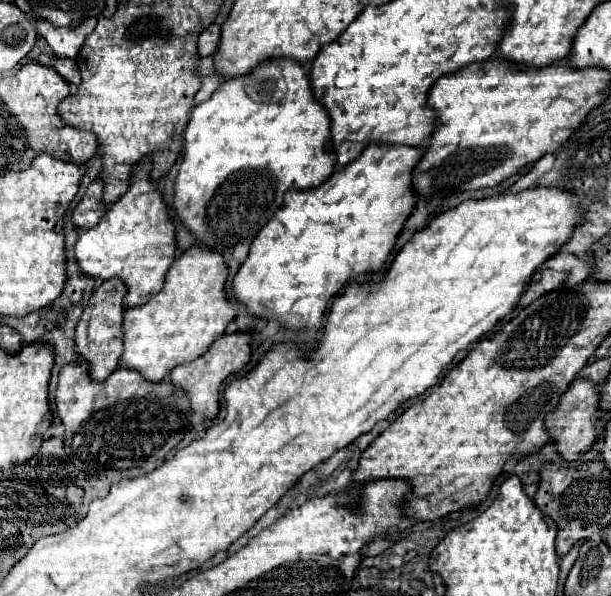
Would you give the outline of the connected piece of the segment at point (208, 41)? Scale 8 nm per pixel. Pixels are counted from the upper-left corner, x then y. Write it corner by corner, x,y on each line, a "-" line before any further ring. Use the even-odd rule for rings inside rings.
213,23
213,35
211,35
211,27
207,27
201,35
199,35
199,43
197,43
197,53
199,57
207,57
217,49
219,43
219,25

